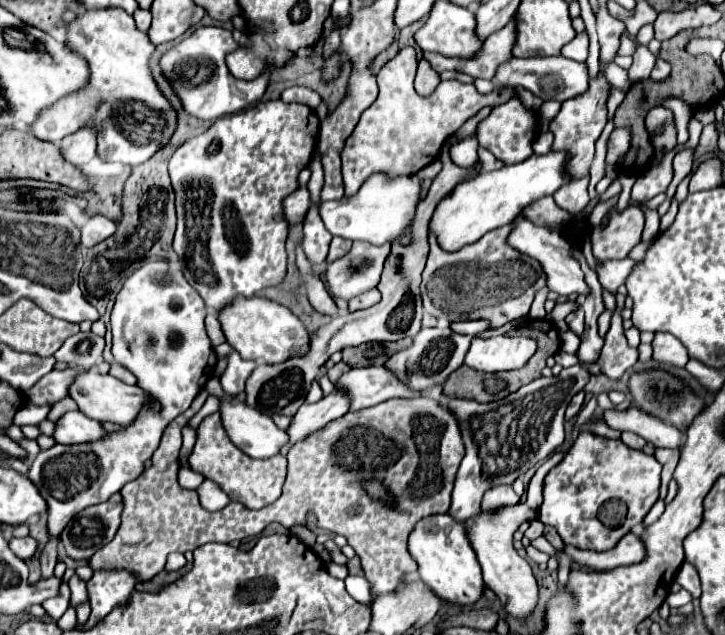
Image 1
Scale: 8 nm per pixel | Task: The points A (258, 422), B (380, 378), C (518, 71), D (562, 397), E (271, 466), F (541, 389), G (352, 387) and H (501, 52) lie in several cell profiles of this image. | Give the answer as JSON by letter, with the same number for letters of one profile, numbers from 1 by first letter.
{"A":1,"B":2,"C":3,"D":4,"E":5,"F":4,"G":2,"H":6}

